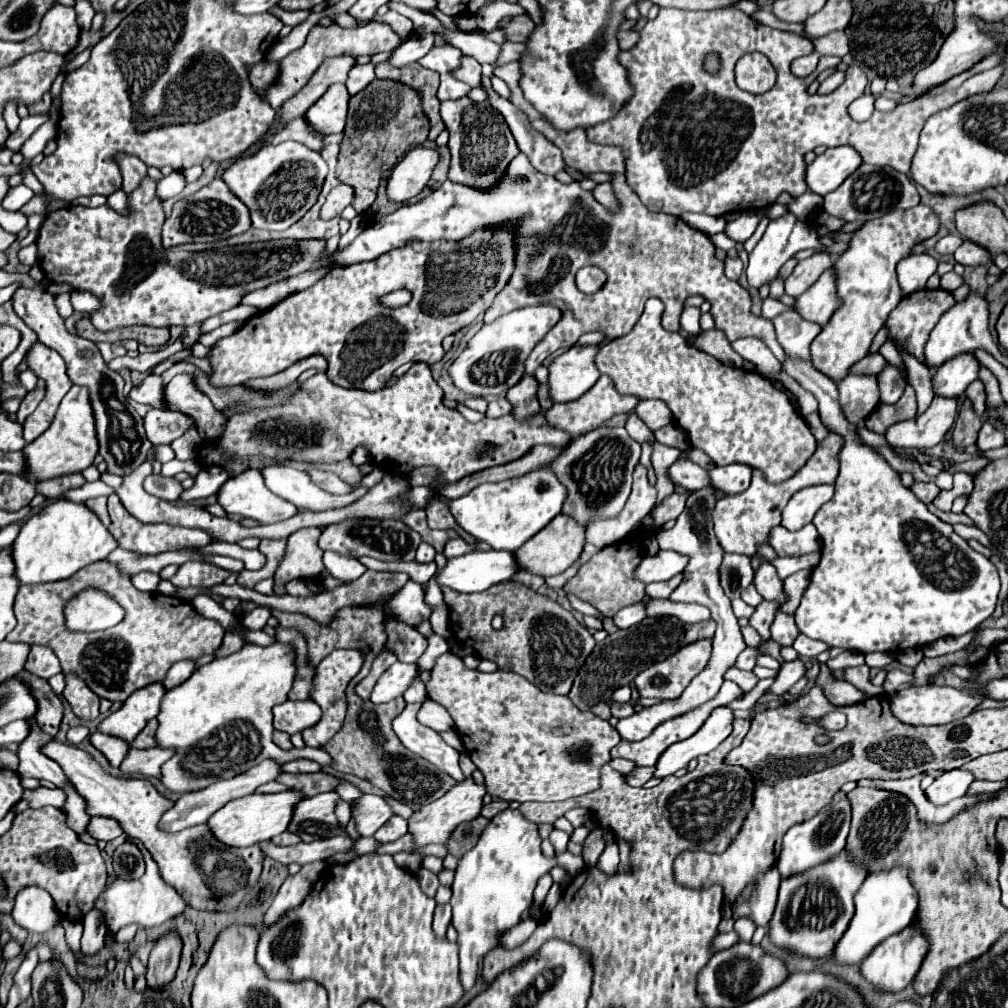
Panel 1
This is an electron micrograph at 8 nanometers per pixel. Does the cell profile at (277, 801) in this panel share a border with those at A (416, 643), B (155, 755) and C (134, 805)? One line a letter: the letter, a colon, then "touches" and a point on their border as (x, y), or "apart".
A: apart
B: apart
C: touches (227, 844)

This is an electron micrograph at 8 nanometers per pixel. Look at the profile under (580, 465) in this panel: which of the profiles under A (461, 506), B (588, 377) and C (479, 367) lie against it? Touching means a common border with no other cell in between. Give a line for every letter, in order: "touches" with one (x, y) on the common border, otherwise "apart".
A: touches (560, 482)
B: apart
C: apart

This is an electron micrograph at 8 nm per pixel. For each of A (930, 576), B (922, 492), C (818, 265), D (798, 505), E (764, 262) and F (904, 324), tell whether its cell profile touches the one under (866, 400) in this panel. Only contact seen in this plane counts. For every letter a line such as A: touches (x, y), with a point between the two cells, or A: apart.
A: touches (840, 406)
B: apart
C: apart
D: apart
E: apart
F: apart

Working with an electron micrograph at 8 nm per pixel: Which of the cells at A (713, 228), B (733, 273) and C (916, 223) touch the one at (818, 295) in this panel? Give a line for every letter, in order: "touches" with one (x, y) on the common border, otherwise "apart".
A: apart
B: apart
C: touches (837, 295)

